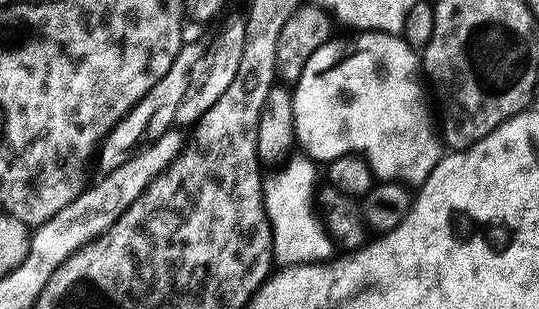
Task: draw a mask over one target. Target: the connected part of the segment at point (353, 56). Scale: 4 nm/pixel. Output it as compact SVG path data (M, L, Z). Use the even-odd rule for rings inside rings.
M359 31L351 36L355 37L347 37L344 41L332 39L326 41L321 47L317 47L317 51L313 51L309 63L305 63L305 71L301 71L299 80L294 82L293 115L295 116L295 141L298 144L303 144L304 150L302 149L302 152L316 162L329 163L346 153L357 153L366 157L379 181L398 181L406 183L411 187L418 187L435 170L435 166L441 160L441 152L439 153L439 149L441 150L441 137L437 132L436 122L435 125L431 122L431 113L427 110L426 99L423 98L424 82L421 80L420 58L417 56L416 50L412 49L399 35Z

